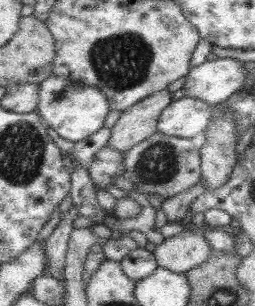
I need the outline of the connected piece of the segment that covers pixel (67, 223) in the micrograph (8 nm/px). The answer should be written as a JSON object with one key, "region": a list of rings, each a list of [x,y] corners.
{"region":[[[74,206],[61,216],[59,225],[47,238],[47,254],[51,262],[46,268],[46,275],[54,275],[62,280],[65,275],[67,255],[70,249],[71,234],[74,232],[74,220],[81,215],[80,208]]]}

